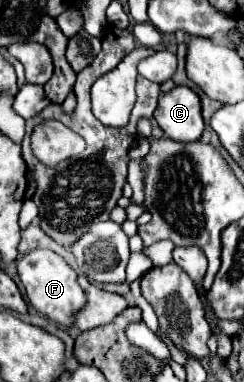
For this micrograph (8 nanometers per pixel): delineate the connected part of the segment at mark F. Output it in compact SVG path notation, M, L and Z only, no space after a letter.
M30 250L24 256L18 256L16 260L18 266L18 276L26 288L28 300L30 304L44 316L48 316L50 320L70 326L72 324L72 314L78 312L84 302L86 302L86 294L80 288L80 284L76 282L76 272L66 264L66 260L62 256L58 256L52 250Z

